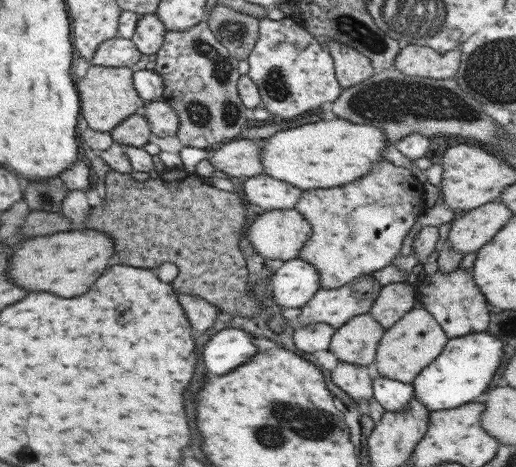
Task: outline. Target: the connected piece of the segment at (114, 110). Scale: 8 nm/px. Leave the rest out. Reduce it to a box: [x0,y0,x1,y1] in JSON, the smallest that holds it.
[74,65,146,133]

